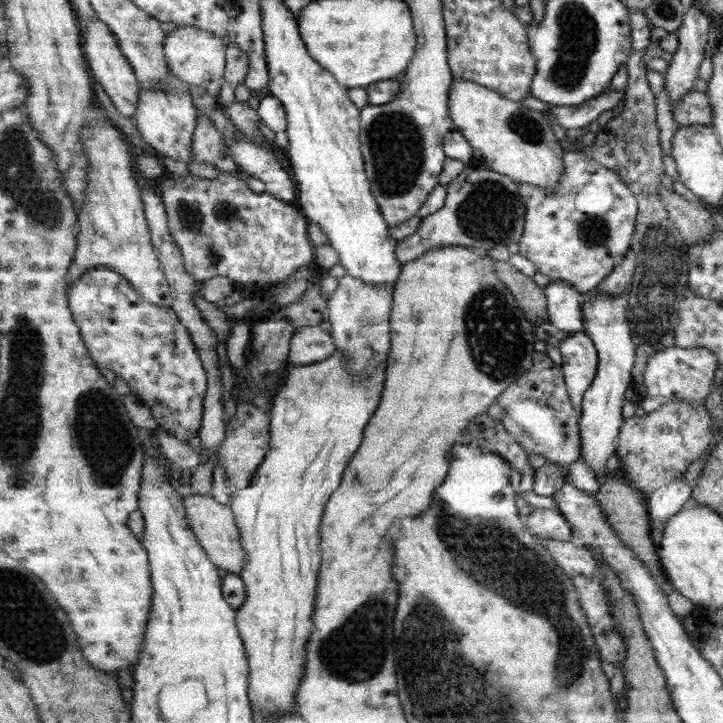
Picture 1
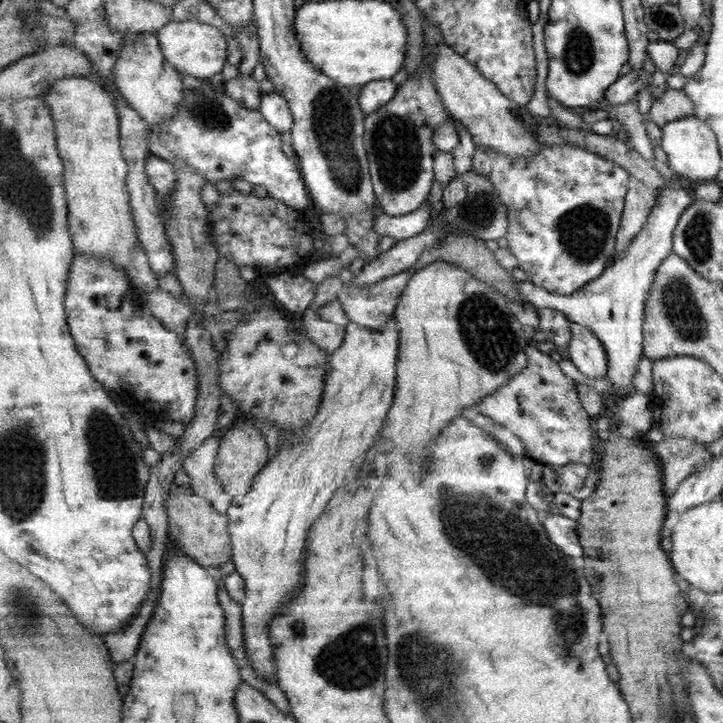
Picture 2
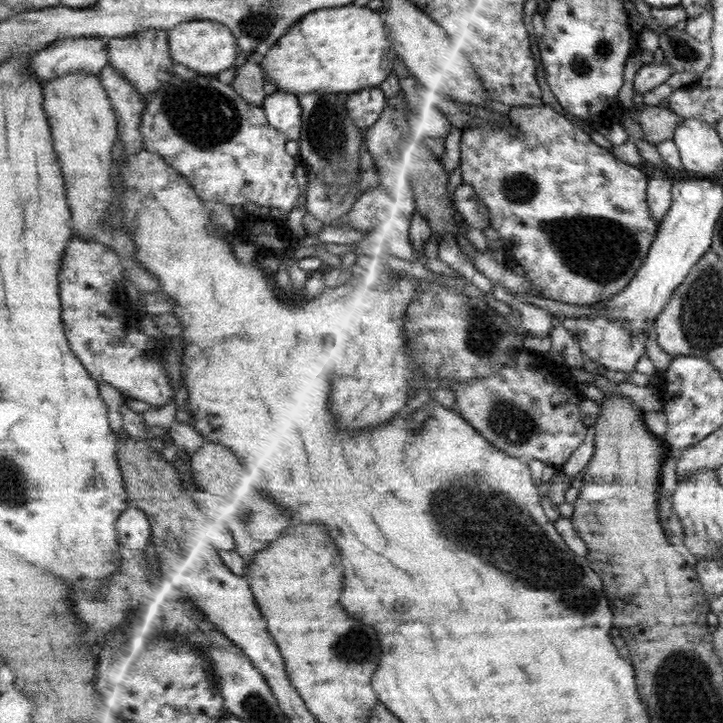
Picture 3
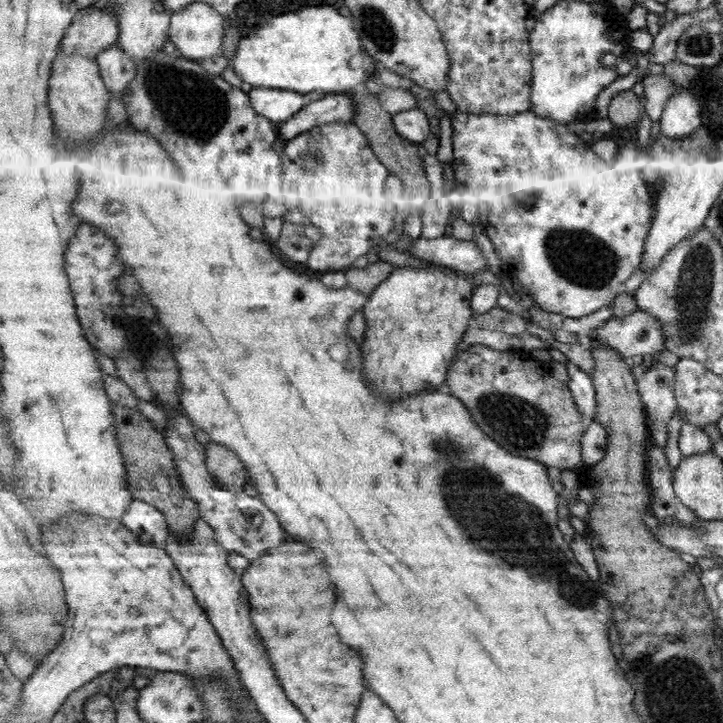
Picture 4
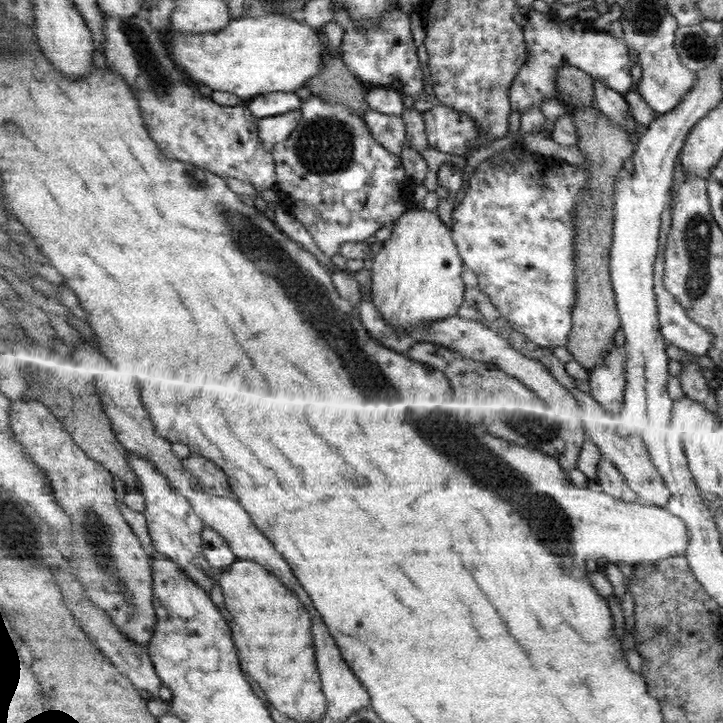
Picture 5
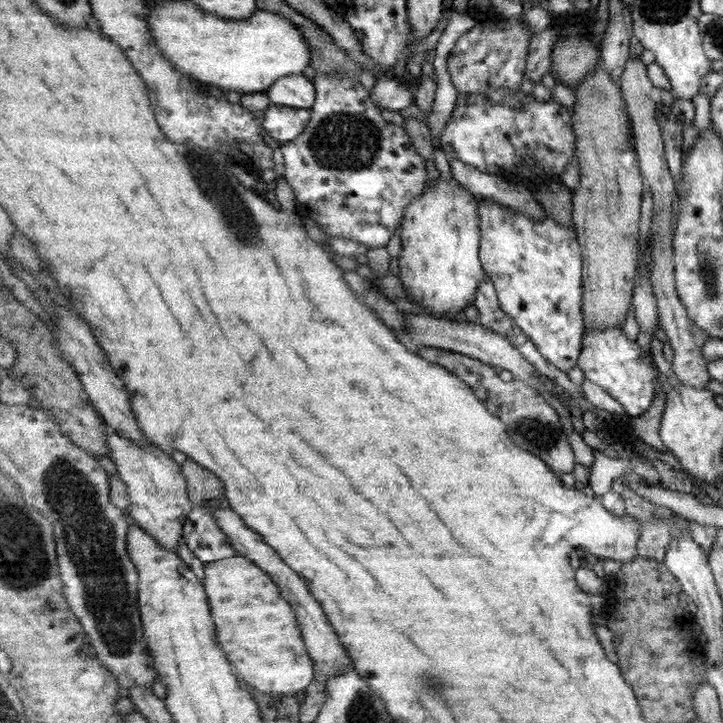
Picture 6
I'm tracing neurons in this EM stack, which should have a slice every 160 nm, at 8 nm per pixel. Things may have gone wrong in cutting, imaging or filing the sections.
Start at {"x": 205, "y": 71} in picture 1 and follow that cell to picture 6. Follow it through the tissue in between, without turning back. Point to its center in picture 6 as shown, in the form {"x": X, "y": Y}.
{"x": 229, "y": 0}

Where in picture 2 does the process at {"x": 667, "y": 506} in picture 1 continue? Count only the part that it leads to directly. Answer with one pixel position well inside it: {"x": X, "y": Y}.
{"x": 707, "y": 485}

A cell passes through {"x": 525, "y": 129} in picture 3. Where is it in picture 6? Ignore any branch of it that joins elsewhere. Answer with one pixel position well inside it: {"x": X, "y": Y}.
{"x": 538, "y": 271}

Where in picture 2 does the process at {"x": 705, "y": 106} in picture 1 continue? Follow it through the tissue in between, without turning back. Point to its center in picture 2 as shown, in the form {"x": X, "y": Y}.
{"x": 673, "y": 105}

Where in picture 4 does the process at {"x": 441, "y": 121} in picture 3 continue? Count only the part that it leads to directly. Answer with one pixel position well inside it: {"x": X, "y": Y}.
{"x": 414, "y": 126}

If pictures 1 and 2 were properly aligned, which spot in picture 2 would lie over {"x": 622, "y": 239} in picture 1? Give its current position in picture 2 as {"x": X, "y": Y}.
{"x": 615, "y": 231}

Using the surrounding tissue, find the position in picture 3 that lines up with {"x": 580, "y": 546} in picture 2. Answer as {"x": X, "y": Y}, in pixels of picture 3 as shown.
{"x": 579, "y": 540}

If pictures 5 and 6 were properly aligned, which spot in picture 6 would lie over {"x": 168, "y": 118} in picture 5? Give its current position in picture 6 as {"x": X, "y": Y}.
{"x": 179, "y": 107}

